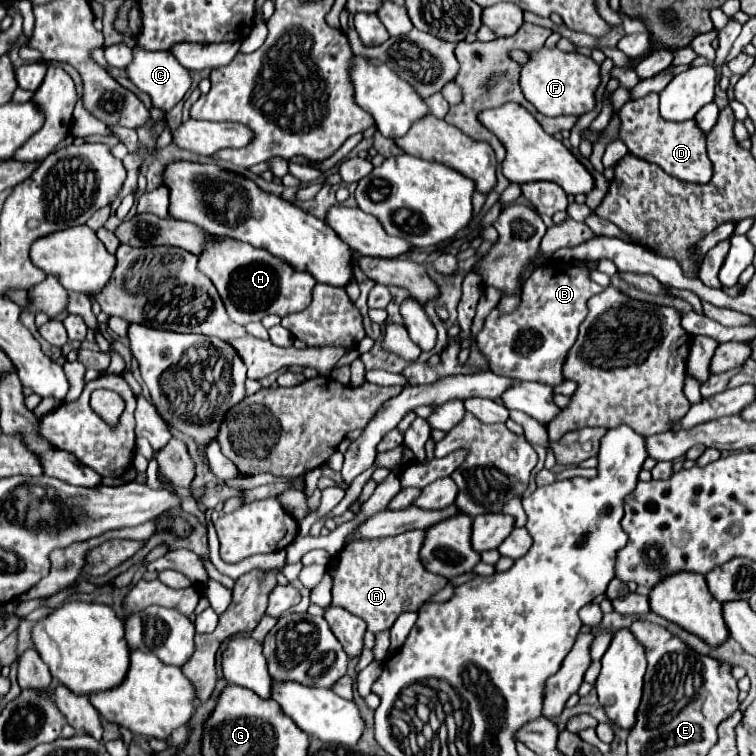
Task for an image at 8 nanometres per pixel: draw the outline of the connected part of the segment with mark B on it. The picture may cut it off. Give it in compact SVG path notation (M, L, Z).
M549 260L547 266L535 270L523 286L523 302L519 310L513 314L493 310L475 338L491 372L517 380L559 386L565 380L563 364L577 340L579 326L587 316L587 300L601 290L603 286L589 280L585 268L577 268L571 262Z

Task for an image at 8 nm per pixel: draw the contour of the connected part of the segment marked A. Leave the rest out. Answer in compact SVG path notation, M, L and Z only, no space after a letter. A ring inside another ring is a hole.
M409 530L387 538L357 538L345 544L335 556L331 606L343 606L347 612L361 616L375 634L391 628L399 614L417 612L421 604L447 586L447 578L431 574L419 560L423 536L423 530Z

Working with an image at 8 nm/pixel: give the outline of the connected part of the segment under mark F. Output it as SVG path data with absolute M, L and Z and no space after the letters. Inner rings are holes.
M541 48L521 68L521 90L525 98L545 116L581 116L597 106L595 92L601 86L601 66L579 52L561 52L557 48Z

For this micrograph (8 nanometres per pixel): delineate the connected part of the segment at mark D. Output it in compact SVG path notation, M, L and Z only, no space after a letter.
M651 92L645 98L629 100L619 110L619 116L621 116L619 138L627 144L633 156L661 166L667 174L679 180L697 182L697 184L707 184L711 180L713 166L705 148L705 140L707 140L705 132L695 124L695 120L687 120L679 124L663 120L659 114L659 94Z

